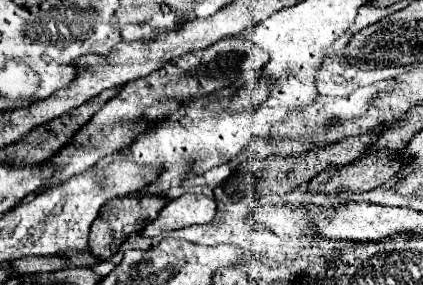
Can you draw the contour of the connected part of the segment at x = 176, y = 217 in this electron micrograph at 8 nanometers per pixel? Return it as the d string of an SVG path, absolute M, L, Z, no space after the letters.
M182 194L170 200L152 222L146 222L140 236L156 236L156 232L172 232L192 224L210 224L216 216L216 202L206 196Z

